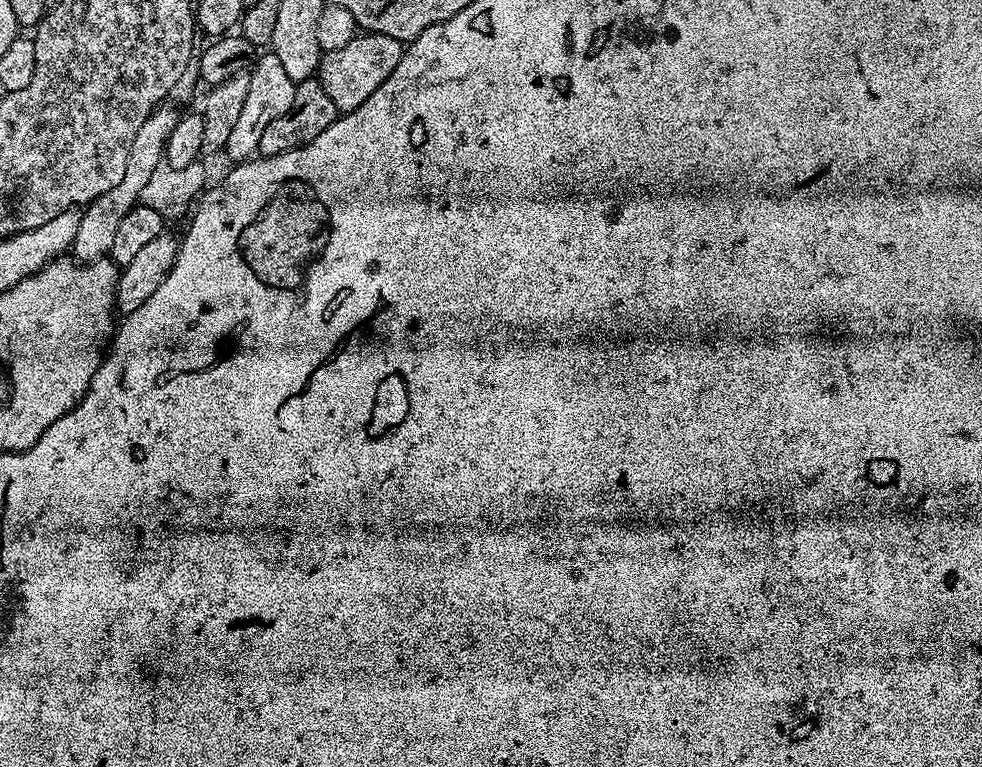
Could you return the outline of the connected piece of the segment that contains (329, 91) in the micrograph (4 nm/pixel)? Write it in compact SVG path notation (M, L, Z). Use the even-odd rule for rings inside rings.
M369 32L367 34L358 34L347 46L341 46L339 50L330 50L323 53L320 57L320 70L318 79L322 90L334 102L337 113L343 114L353 112L390 74L394 74L394 66L402 58L405 45L401 41L390 38L386 34Z

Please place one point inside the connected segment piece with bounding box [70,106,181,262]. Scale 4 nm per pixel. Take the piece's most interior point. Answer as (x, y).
(99, 220)

